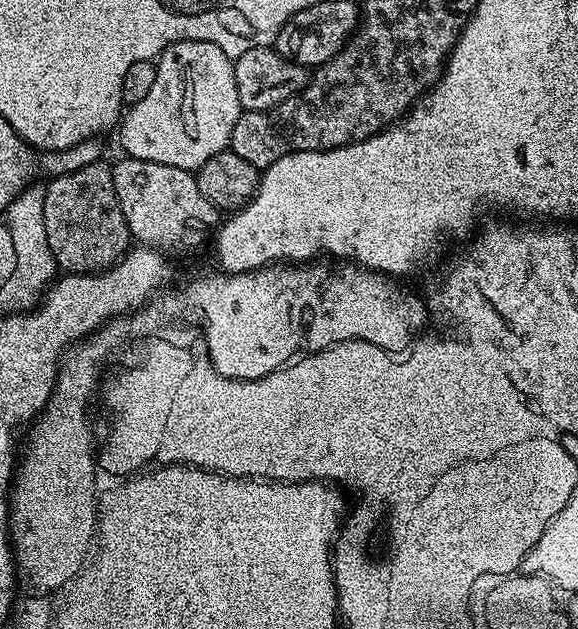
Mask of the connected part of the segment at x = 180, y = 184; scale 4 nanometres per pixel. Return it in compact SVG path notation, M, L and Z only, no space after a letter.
M122 157L118 164L113 164L112 181L116 185L116 197L120 201L120 209L131 236L143 247L152 247L163 253L190 251L193 247L200 246L209 235L211 238L219 226L218 208L212 205L212 201L208 201L208 197L204 197L204 193L200 193L197 178L189 171L176 169L172 165L160 165L156 161Z

